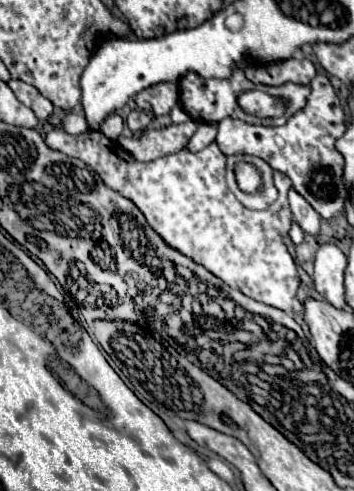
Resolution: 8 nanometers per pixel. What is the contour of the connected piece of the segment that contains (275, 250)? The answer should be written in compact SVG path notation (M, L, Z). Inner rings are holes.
M54 128L46 136L46 144L90 164L106 186L130 198L142 210L148 224L172 248L202 264L228 286L284 312L302 312L304 306L296 298L300 284L298 270L284 244L284 236L288 236L292 224L292 212L282 210L282 206L276 208L276 216L270 208L248 210L230 194L226 184L226 156L216 142L200 152L184 148L152 162L134 160L100 130L70 136L62 128Z

